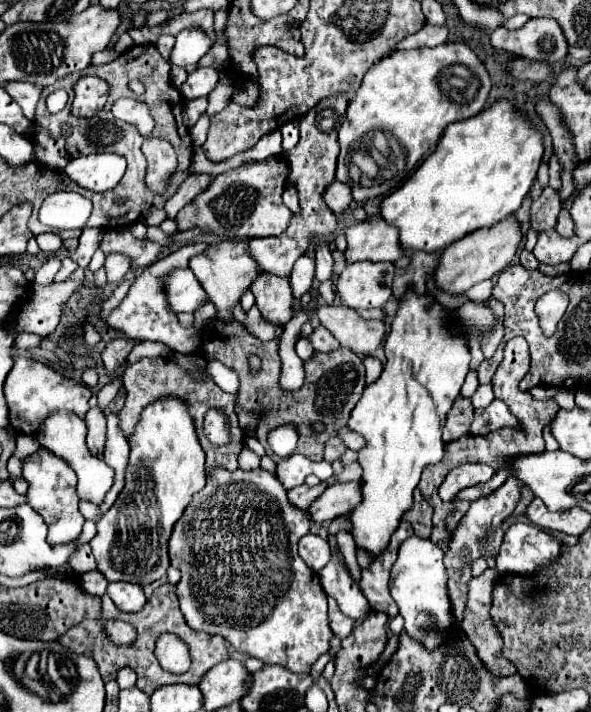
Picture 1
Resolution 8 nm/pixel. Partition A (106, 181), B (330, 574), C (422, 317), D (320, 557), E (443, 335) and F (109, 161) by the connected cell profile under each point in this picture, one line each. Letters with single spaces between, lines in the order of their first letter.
A F
B
C E
D

